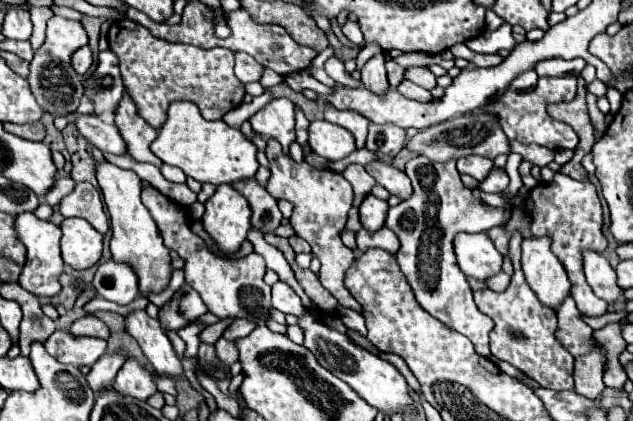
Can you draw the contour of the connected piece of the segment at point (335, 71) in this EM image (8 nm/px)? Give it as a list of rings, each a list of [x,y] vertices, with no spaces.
[[[331,56],[327,62],[325,62],[325,70],[327,74],[337,82],[337,84],[343,84],[349,88],[359,88],[363,86],[361,80],[355,80],[347,70],[345,70],[345,62],[339,58],[339,56]]]

